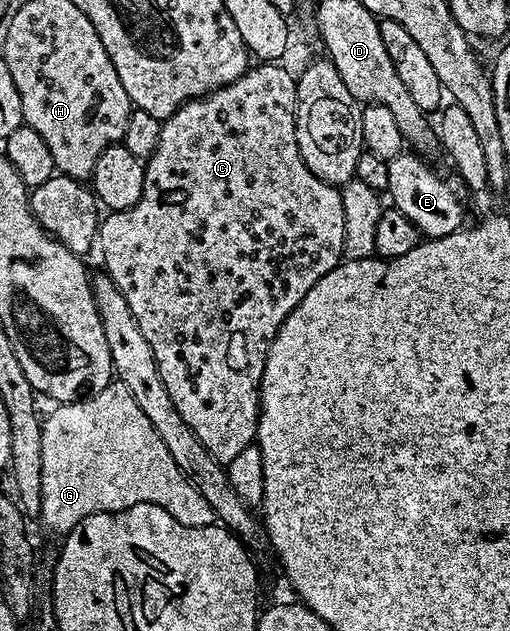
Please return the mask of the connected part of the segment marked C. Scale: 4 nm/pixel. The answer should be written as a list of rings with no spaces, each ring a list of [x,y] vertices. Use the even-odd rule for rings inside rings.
[[[280,63],[253,64],[234,83],[216,89],[194,101],[187,101],[180,110],[162,122],[162,135],[152,157],[147,158],[144,167],[144,190],[142,199],[129,209],[117,209],[107,214],[108,218],[98,225],[98,249],[104,256],[103,268],[118,291],[130,303],[150,351],[158,363],[162,383],[178,407],[178,415],[198,435],[202,447],[214,455],[221,465],[228,466],[241,451],[256,440],[256,428],[260,422],[260,384],[266,367],[266,355],[284,324],[284,320],[302,303],[306,291],[322,279],[344,257],[344,216],[342,195],[334,185],[327,185],[306,167],[296,142],[296,77],[288,74]]]

